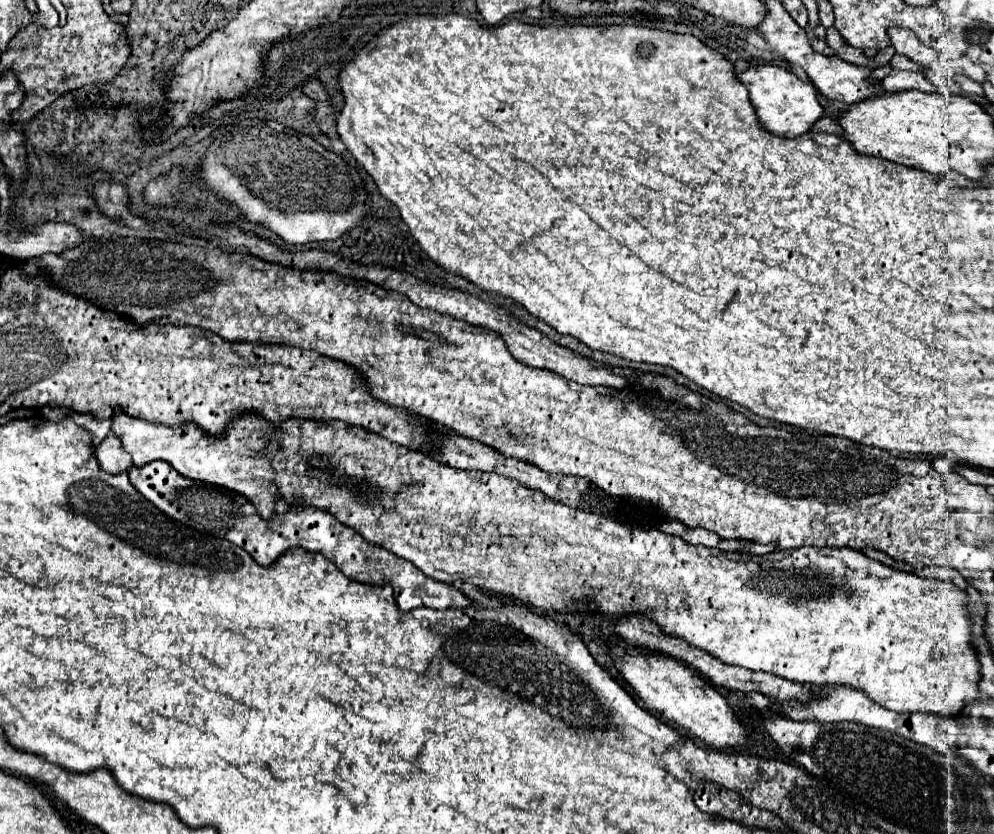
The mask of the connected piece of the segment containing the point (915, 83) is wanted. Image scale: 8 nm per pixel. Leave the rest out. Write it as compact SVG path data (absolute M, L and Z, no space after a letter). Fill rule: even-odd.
M890 71L890 75L884 79L886 93L900 93L910 89L918 89L922 93L936 93L936 87L920 71Z

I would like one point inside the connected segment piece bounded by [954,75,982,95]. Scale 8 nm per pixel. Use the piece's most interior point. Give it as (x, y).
(968, 86)

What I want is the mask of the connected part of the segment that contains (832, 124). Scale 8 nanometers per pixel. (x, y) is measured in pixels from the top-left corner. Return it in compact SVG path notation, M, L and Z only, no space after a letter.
M822 117L814 123L812 131L822 131L822 133L836 133L836 135L844 135L844 131L840 129L840 123L836 121L836 117Z

